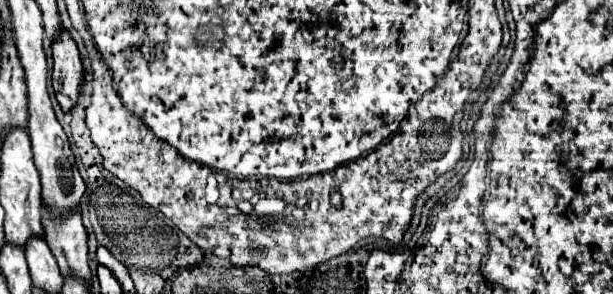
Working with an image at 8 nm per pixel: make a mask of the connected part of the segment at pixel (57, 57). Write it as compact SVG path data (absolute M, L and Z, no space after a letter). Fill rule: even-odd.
M62 31L58 41L52 45L52 59L54 59L52 87L62 111L68 113L78 103L78 95L84 83L80 53L68 31Z

